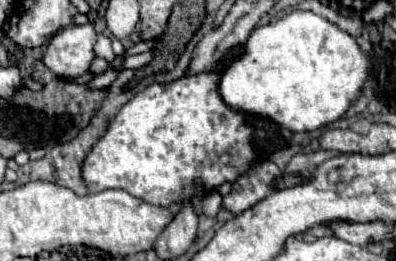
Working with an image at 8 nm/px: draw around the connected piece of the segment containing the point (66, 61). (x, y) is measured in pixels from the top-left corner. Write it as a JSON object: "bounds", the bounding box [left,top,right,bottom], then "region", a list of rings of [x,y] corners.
{"bounds":[43,25,97,79],"region":[[[69,25],[57,31],[49,43],[43,63],[61,79],[77,79],[89,71],[95,55],[97,33],[93,25]]]}

